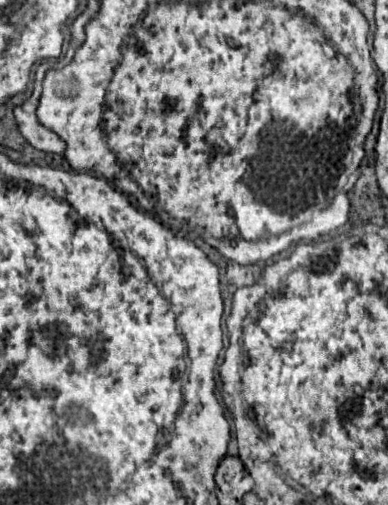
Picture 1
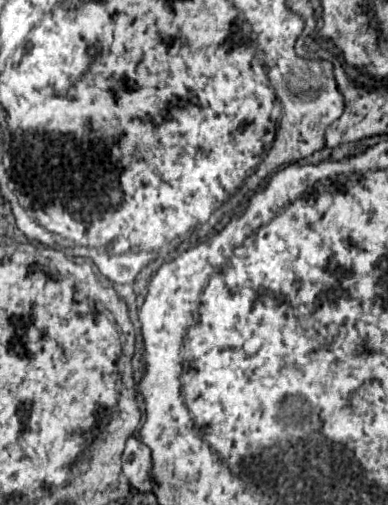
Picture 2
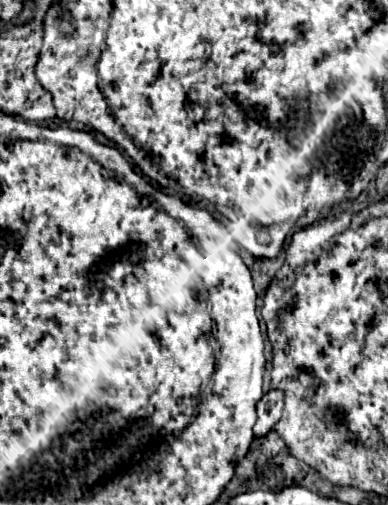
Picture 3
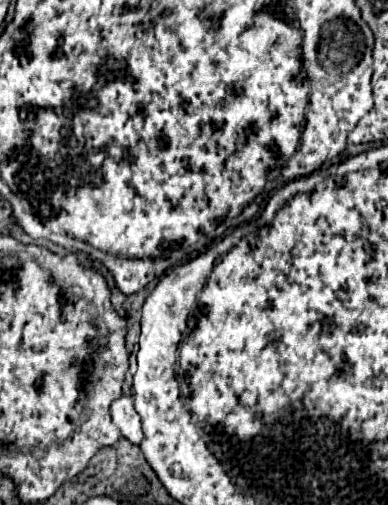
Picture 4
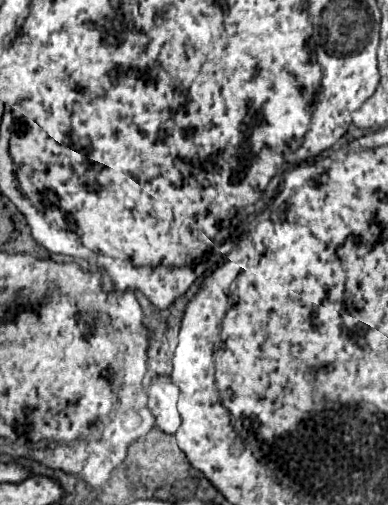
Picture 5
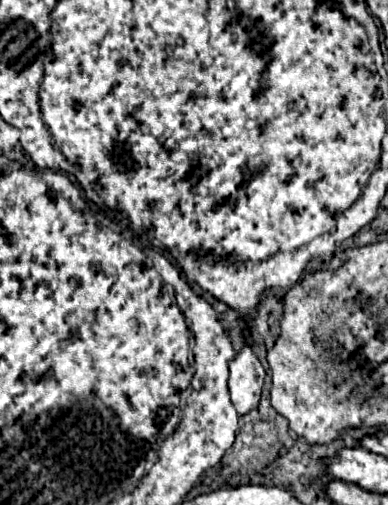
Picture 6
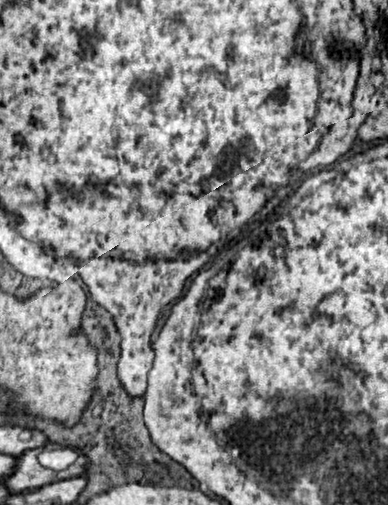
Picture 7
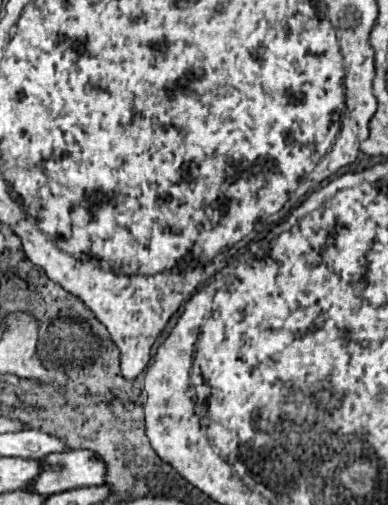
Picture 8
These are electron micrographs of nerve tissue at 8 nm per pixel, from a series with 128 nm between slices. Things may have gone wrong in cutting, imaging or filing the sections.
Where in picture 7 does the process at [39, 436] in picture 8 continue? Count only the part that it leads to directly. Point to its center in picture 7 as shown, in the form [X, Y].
[16, 441]

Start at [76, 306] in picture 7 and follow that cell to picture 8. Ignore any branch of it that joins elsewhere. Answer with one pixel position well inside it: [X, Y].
[16, 353]

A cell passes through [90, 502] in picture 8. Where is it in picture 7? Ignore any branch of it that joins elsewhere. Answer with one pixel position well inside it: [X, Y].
[63, 493]

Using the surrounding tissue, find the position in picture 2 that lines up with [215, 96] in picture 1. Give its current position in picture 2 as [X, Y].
[153, 97]

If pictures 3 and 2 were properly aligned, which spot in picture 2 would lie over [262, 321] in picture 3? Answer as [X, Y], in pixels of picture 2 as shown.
[128, 355]

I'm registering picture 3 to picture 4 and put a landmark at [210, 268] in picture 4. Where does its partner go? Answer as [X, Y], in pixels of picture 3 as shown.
[198, 235]

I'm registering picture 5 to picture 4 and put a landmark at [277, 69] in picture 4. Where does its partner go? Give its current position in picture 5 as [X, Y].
[281, 56]

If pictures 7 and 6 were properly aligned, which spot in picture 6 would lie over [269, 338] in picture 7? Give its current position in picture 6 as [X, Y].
[109, 342]

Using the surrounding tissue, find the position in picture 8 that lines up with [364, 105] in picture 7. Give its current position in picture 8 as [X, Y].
[387, 112]

